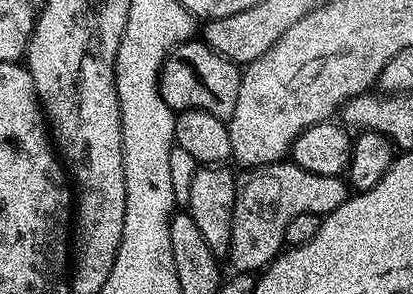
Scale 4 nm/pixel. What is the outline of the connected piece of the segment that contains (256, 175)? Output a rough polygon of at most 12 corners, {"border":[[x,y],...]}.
{"border":[[293,160],[239,172],[228,261],[257,274],[296,215],[323,218],[348,196],[341,176]]}

